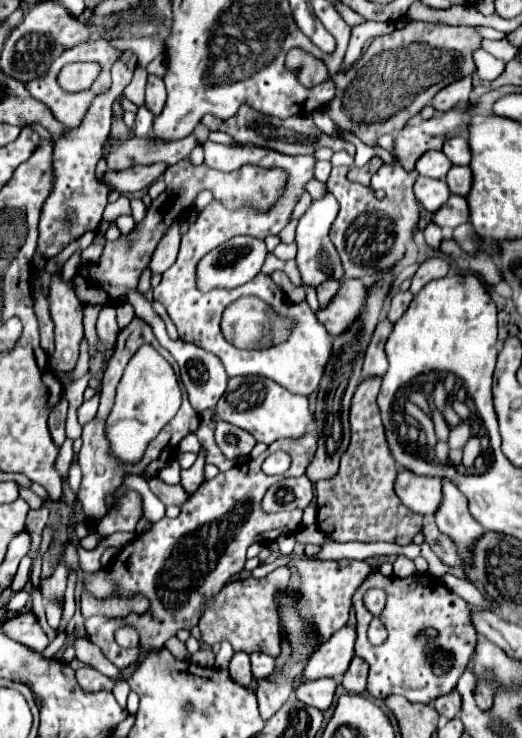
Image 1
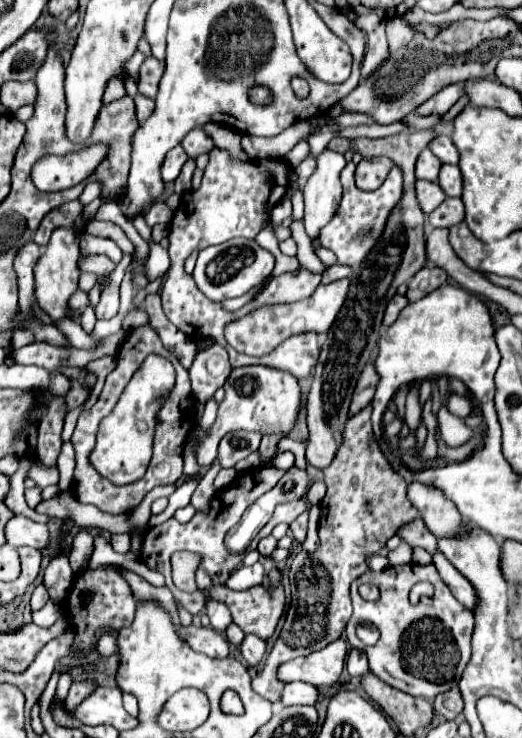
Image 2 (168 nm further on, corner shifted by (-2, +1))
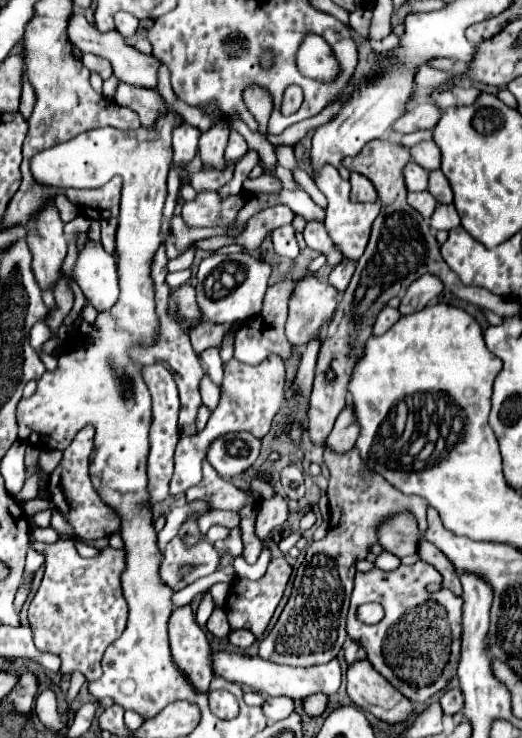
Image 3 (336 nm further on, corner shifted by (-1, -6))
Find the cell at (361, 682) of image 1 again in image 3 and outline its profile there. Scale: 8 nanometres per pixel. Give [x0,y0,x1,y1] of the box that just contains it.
[344,641,367,665]

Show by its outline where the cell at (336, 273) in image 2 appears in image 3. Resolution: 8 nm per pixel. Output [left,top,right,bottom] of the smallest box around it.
[328,259,354,293]

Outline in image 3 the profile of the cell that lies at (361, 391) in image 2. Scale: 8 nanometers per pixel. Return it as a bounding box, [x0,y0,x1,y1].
[326,405,358,453]

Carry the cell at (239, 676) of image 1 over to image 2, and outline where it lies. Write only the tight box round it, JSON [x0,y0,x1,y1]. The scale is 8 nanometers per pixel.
[225,622,245,646]

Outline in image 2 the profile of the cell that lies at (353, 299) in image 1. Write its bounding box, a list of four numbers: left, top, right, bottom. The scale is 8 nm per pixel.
[225,280,349,356]

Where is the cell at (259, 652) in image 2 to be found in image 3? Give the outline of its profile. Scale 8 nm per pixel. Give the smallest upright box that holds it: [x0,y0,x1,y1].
[228,629,256,649]

